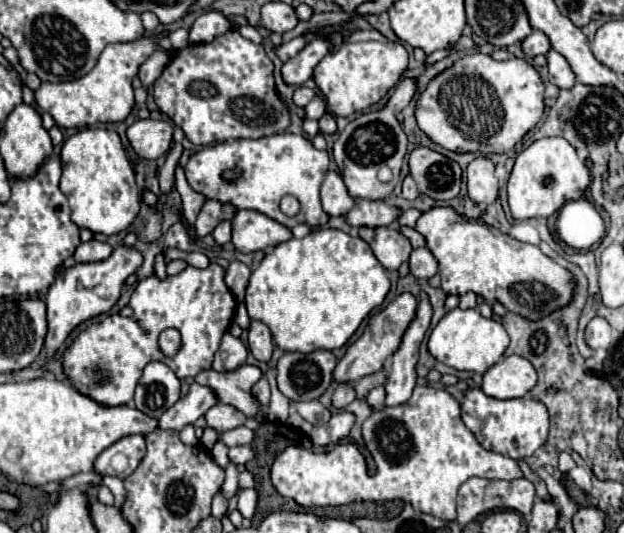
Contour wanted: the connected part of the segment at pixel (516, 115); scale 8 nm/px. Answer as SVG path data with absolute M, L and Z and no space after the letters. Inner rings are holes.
M472 53L458 59L450 69L438 73L416 103L418 127L440 147L458 153L508 153L544 115L544 81L534 65L526 59L514 57L510 61L496 61L484 53Z

